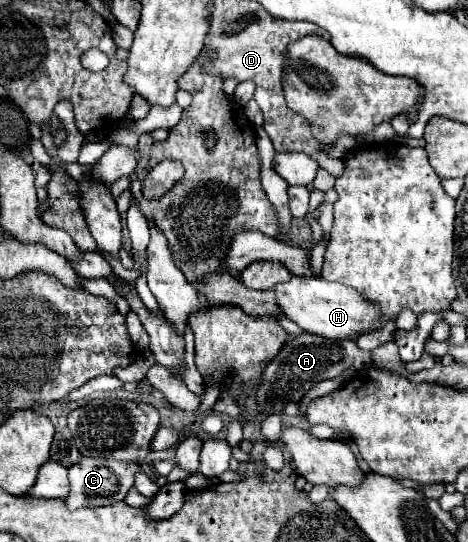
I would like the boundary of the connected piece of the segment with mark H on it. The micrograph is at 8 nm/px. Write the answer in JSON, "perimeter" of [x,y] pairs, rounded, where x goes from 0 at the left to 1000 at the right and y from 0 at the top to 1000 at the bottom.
{"perimeter":[[[626,507],[613,522],[583,530],[592,544],[592,563],[600,574],[630,592],[647,611],[690,618],[699,625],[750,625],[759,614],[793,611],[810,570],[776,552],[759,533],[733,530],[724,522],[699,522],[686,511],[639,511]]]}

